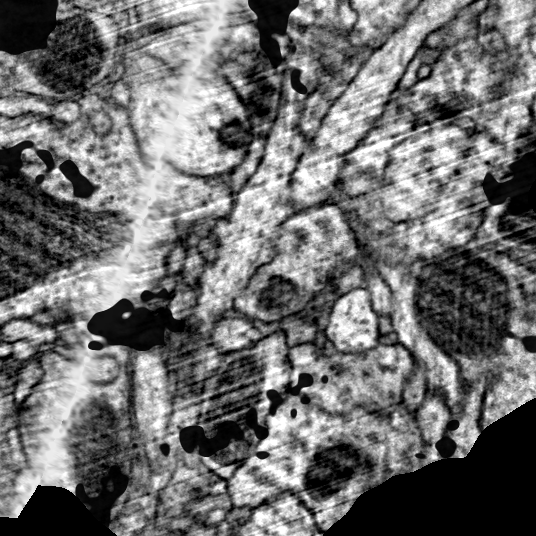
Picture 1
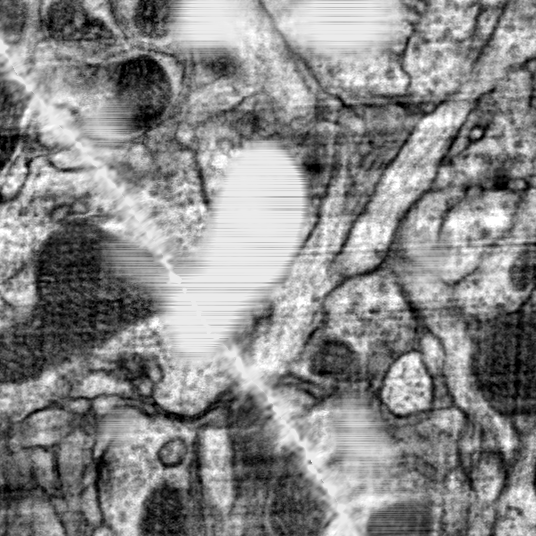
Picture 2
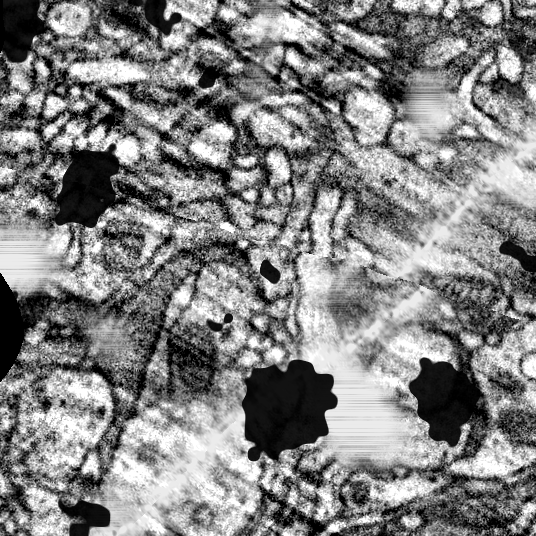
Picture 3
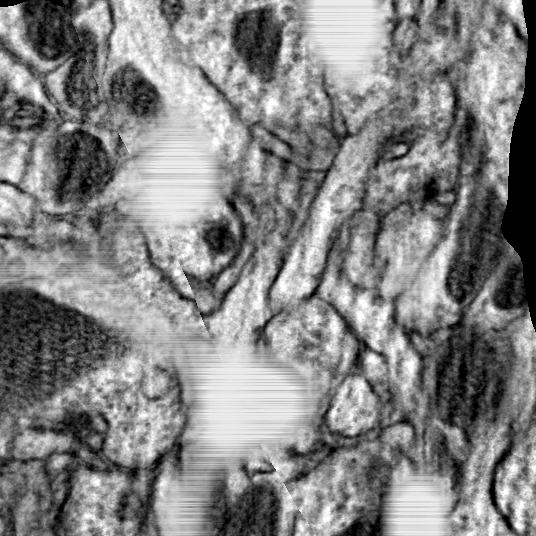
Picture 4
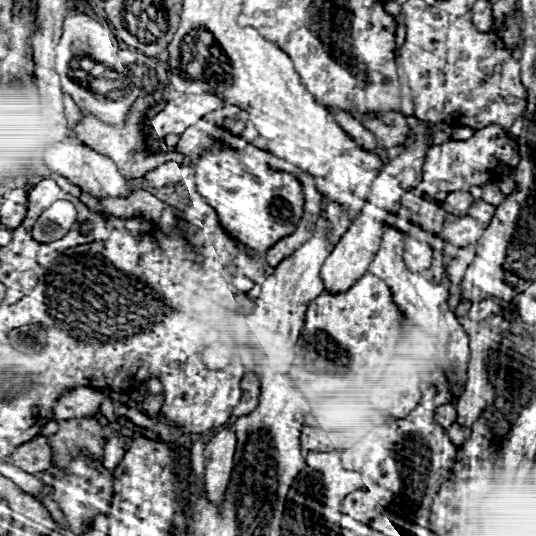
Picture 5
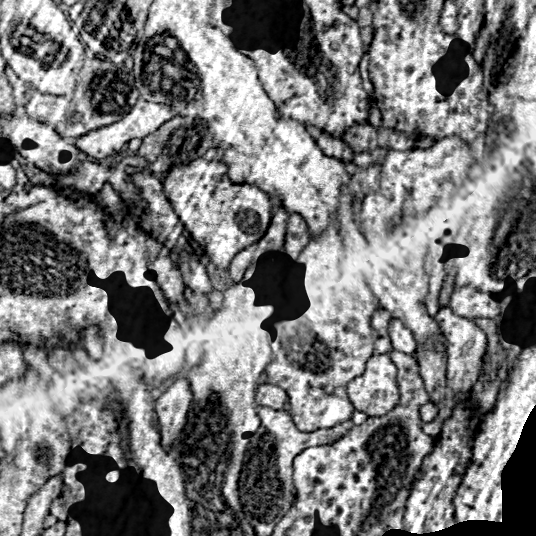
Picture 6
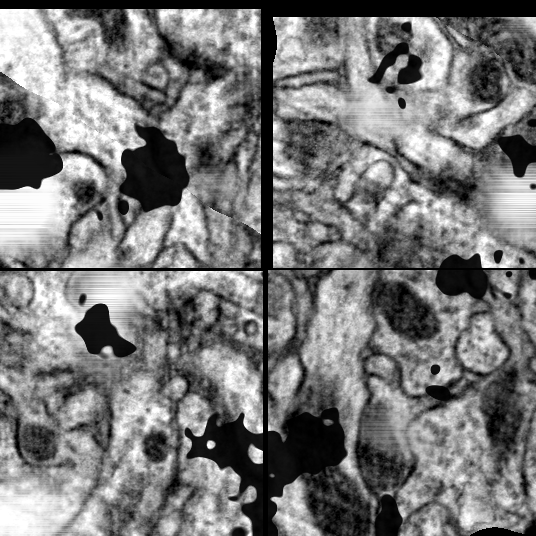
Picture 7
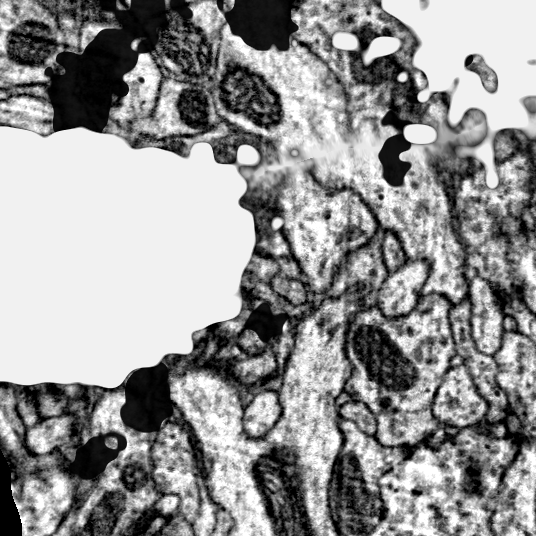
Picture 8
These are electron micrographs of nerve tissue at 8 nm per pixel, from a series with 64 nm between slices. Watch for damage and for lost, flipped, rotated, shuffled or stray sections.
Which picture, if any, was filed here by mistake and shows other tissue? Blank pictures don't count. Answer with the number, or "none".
3

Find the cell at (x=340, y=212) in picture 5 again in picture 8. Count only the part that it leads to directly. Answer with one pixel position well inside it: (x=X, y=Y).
(x=394, y=256)

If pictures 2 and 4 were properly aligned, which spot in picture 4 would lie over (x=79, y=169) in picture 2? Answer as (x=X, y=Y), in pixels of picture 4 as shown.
(x=7, y=235)

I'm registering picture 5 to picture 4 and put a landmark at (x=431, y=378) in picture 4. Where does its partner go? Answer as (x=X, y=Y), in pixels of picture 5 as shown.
(x=478, y=362)

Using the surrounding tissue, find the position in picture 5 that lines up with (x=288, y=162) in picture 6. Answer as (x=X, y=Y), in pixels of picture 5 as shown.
(x=323, y=156)

